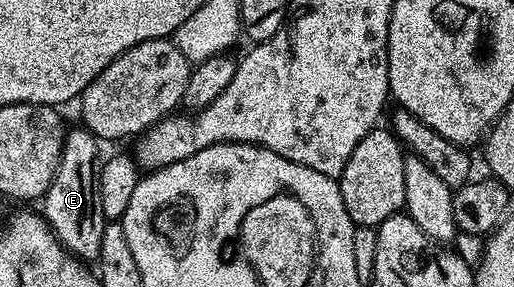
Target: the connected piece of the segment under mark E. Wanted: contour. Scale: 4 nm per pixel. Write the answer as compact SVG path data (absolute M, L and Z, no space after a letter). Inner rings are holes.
M70 129L65 136L65 148L61 152L61 163L55 172L49 191L43 196L45 210L43 217L67 244L77 258L86 263L96 263L101 254L101 233L105 230L107 219L100 206L98 186L99 159L97 160L99 139L87 129Z

